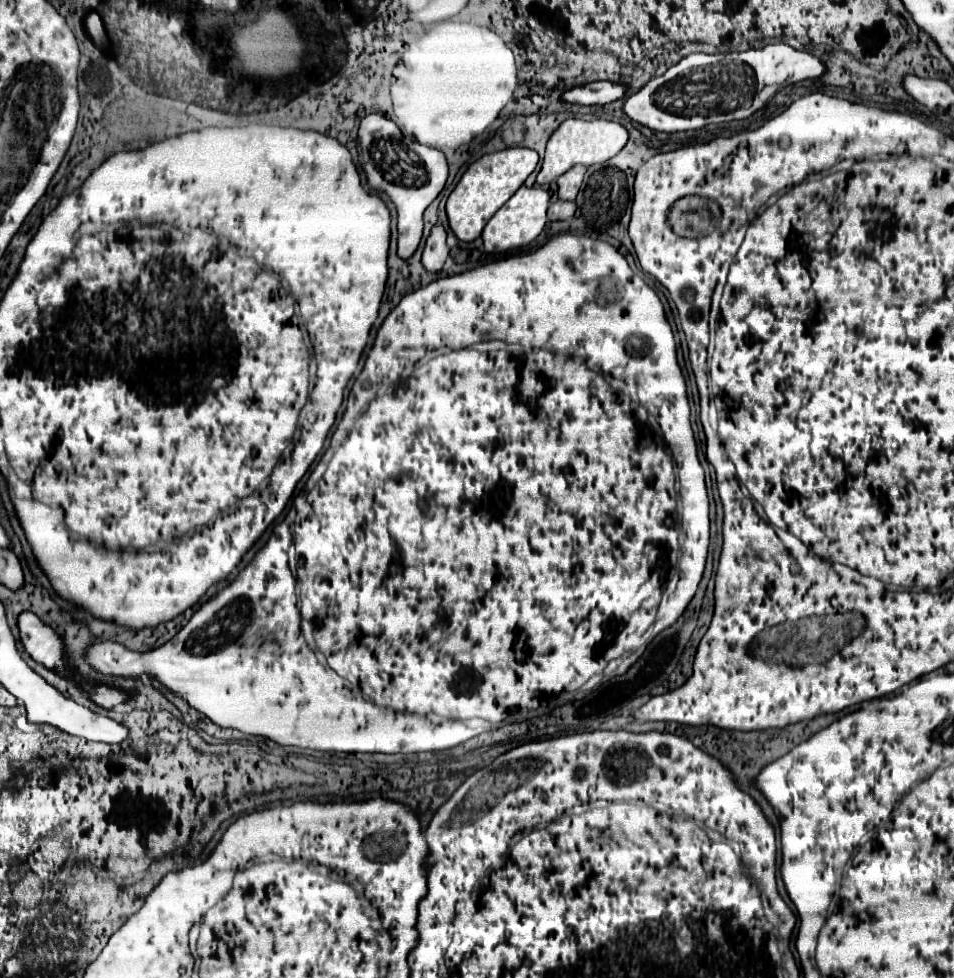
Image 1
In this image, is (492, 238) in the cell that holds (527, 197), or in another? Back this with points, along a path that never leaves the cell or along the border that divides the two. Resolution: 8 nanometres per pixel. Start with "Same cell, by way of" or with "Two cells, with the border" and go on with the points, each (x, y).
Same cell, by way of (519, 210), (502, 215), (495, 238)

